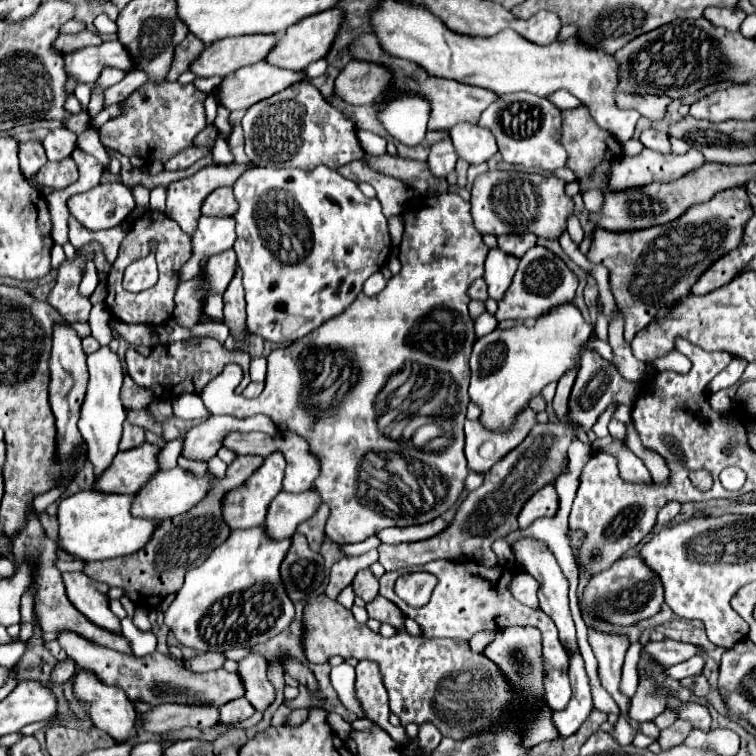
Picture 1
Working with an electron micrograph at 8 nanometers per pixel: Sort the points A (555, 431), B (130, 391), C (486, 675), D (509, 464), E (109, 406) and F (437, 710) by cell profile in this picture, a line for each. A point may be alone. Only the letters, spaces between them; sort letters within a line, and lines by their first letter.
A D
B
C F
E

